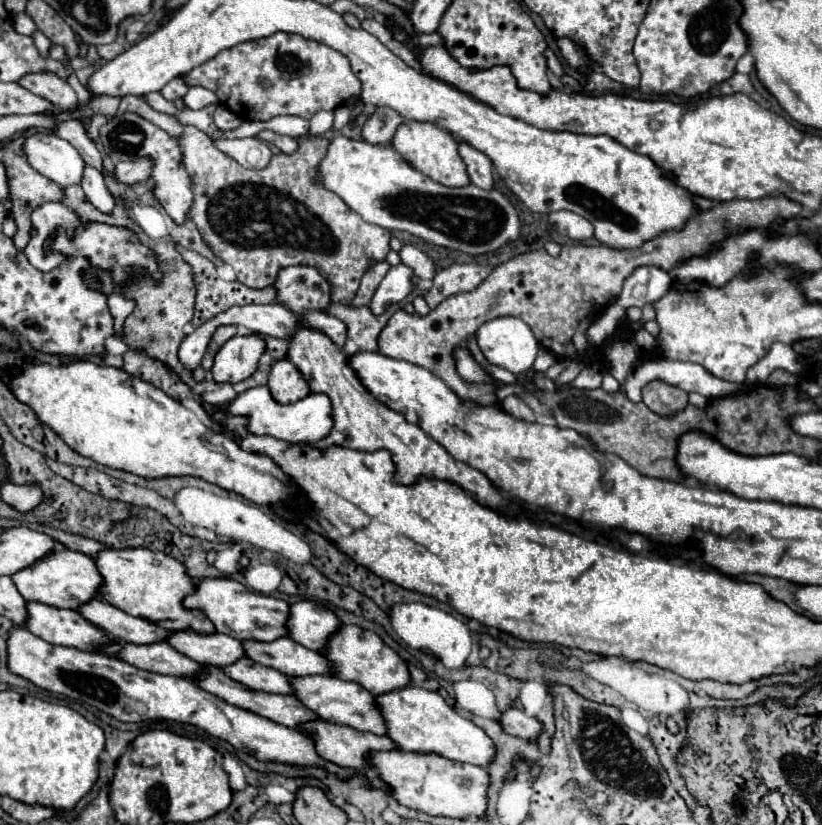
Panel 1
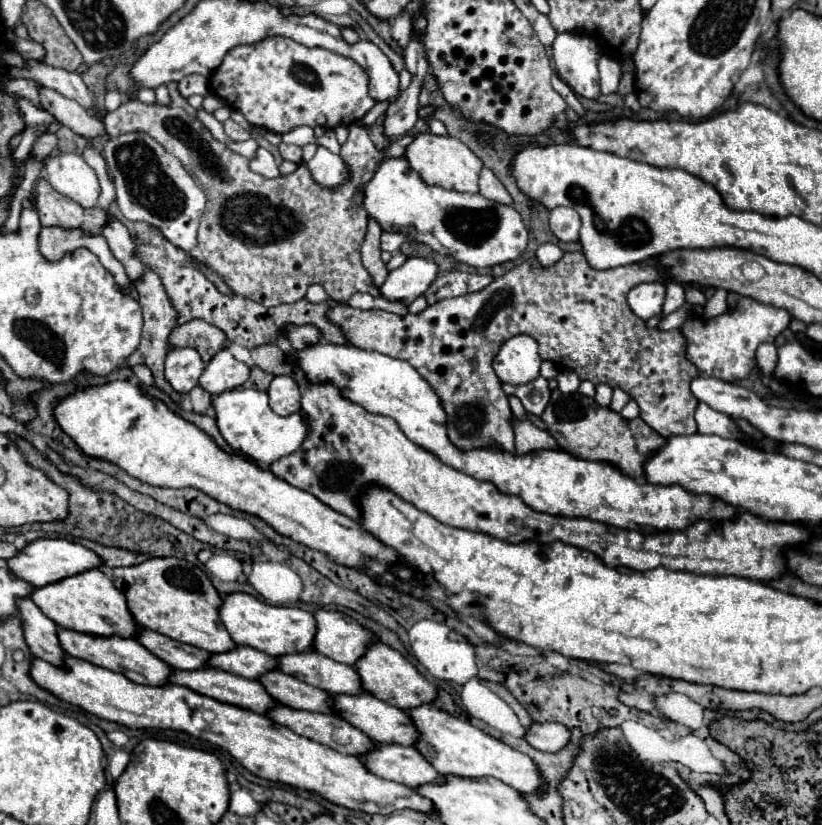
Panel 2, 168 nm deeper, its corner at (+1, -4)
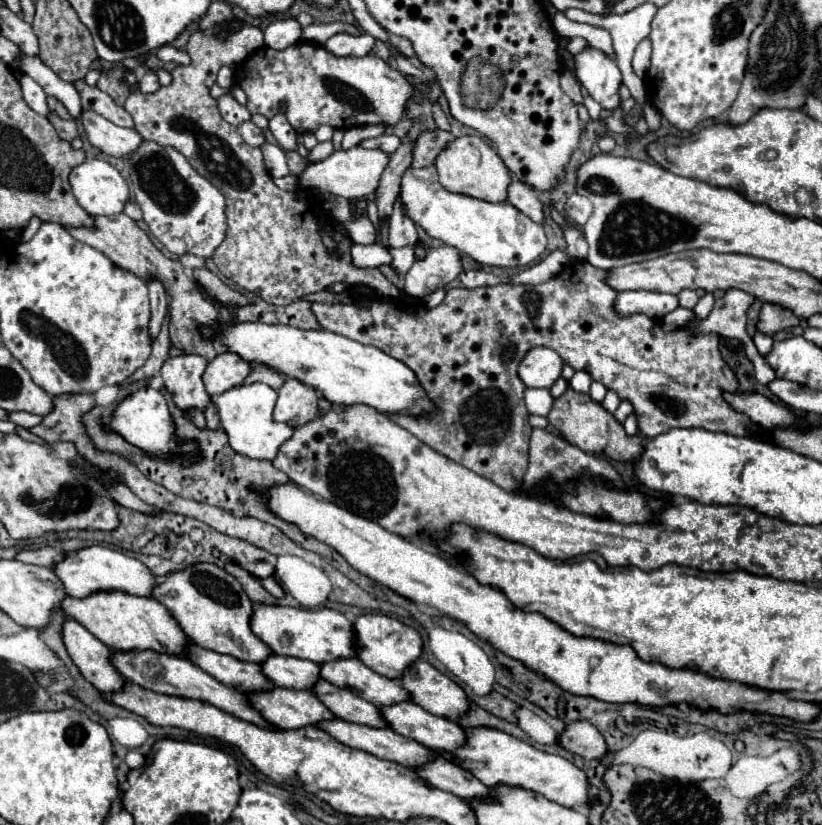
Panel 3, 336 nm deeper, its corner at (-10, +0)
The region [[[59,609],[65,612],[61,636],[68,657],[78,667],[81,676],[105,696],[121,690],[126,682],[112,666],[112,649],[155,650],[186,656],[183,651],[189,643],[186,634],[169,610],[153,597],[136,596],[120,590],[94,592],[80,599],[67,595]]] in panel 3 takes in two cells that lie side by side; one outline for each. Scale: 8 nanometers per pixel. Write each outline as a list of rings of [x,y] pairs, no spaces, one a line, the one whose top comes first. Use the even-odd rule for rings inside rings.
[[[101,591],[77,599],[67,595],[59,609],[83,624],[102,644],[113,650],[155,650],[185,657],[183,648],[188,638],[169,610],[153,597],[136,596],[128,592]]]
[[[68,615],[61,624],[61,636],[68,657],[96,690],[107,696],[123,688],[126,680],[112,666],[112,648],[102,644],[83,624]]]

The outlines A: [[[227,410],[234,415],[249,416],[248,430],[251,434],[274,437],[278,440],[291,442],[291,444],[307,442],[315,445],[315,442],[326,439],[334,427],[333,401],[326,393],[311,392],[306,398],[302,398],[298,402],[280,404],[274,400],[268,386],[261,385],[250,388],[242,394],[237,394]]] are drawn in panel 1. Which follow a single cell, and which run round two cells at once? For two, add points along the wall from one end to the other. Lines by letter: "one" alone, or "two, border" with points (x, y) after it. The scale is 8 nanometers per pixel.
A: one

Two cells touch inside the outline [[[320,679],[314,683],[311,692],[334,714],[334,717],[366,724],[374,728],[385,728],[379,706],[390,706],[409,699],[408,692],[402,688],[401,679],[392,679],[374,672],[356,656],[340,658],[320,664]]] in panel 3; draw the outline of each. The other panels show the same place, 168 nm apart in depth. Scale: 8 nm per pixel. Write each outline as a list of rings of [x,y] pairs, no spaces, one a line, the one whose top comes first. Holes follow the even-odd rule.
[[[356,656],[320,664],[319,677],[356,693],[375,706],[390,706],[409,699],[401,679],[392,679],[374,672]]]
[[[320,678],[312,686],[311,692],[336,718],[356,724],[366,724],[366,726],[374,728],[387,727],[379,707],[363,700],[360,696],[356,696],[352,690],[338,688],[335,684],[330,684]]]

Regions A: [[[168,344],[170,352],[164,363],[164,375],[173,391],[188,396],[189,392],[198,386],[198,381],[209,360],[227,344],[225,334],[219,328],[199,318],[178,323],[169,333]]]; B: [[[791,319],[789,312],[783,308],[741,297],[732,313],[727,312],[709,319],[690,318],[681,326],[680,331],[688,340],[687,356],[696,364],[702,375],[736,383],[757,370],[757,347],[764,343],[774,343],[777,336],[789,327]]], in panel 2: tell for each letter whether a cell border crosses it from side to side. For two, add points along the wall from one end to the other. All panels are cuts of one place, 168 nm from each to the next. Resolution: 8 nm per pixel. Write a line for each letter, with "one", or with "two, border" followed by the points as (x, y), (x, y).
A: two, border (170, 349), (175, 347), (191, 347), (204, 365)
B: one

